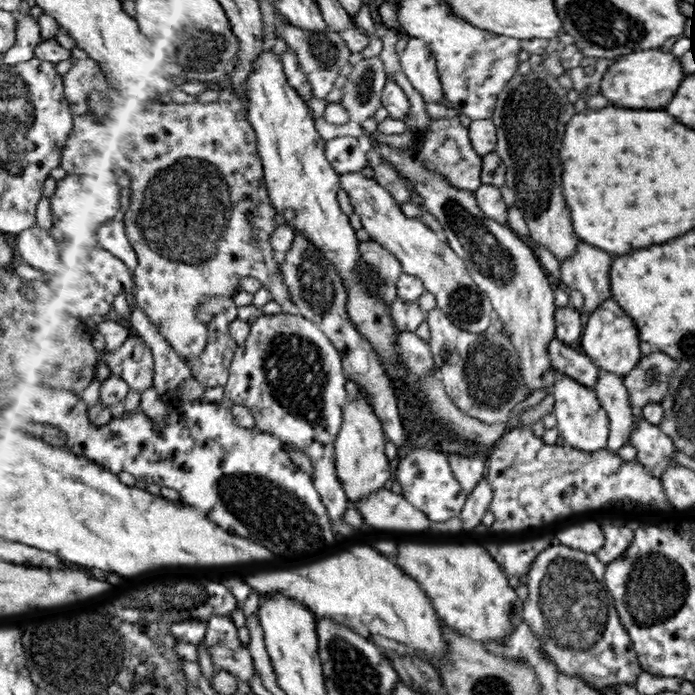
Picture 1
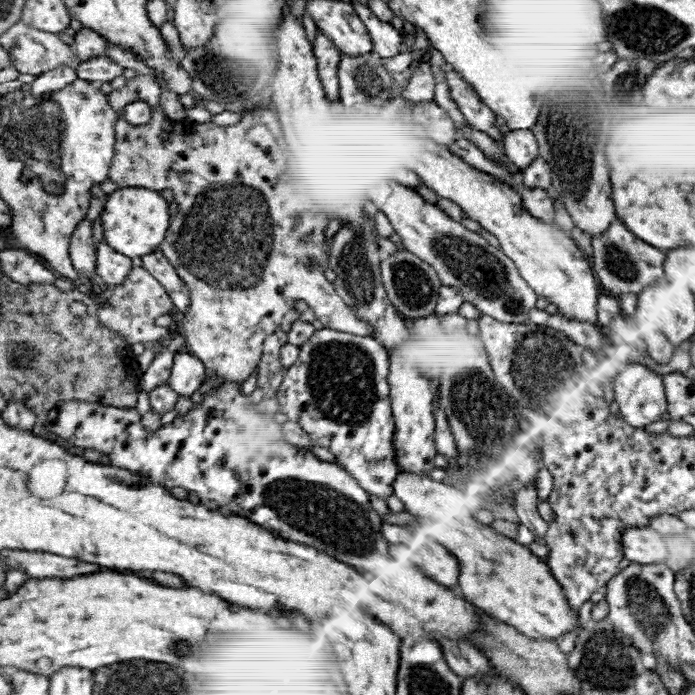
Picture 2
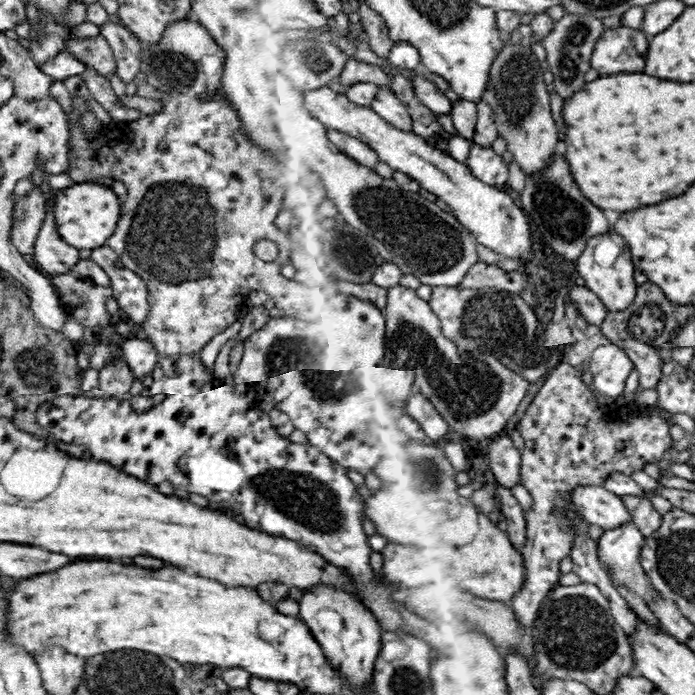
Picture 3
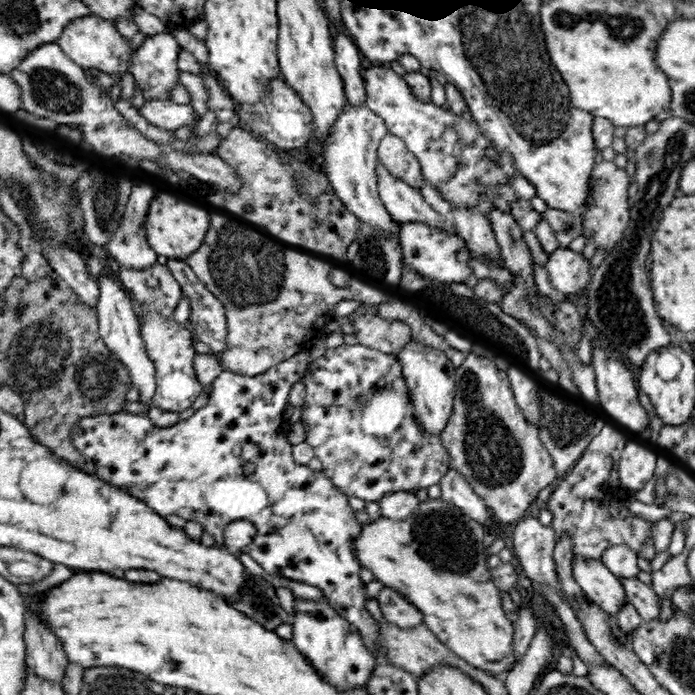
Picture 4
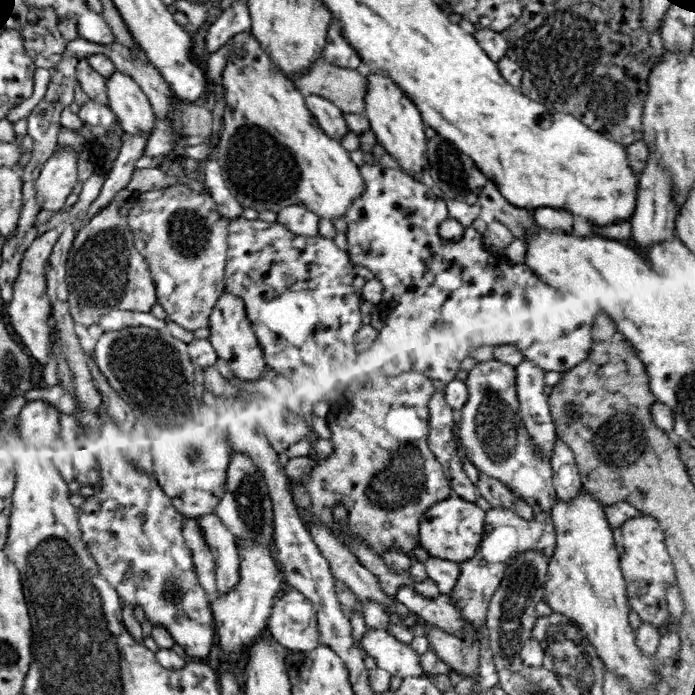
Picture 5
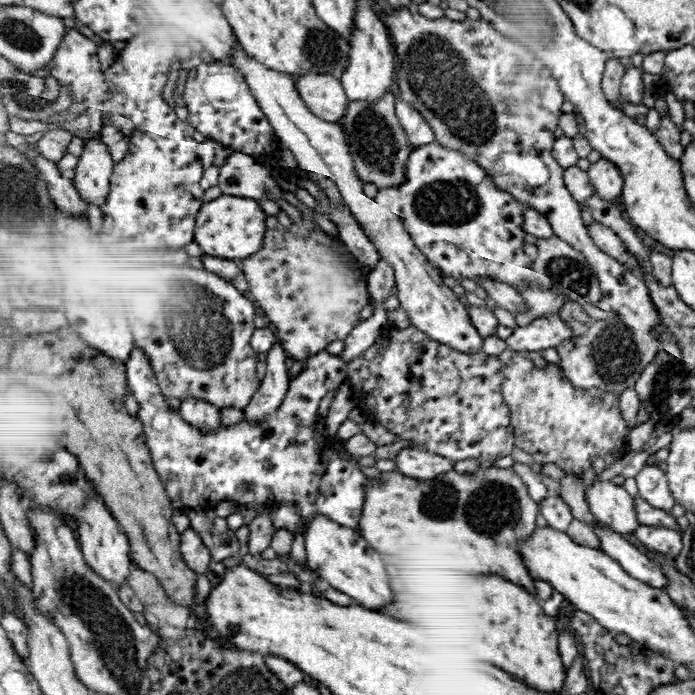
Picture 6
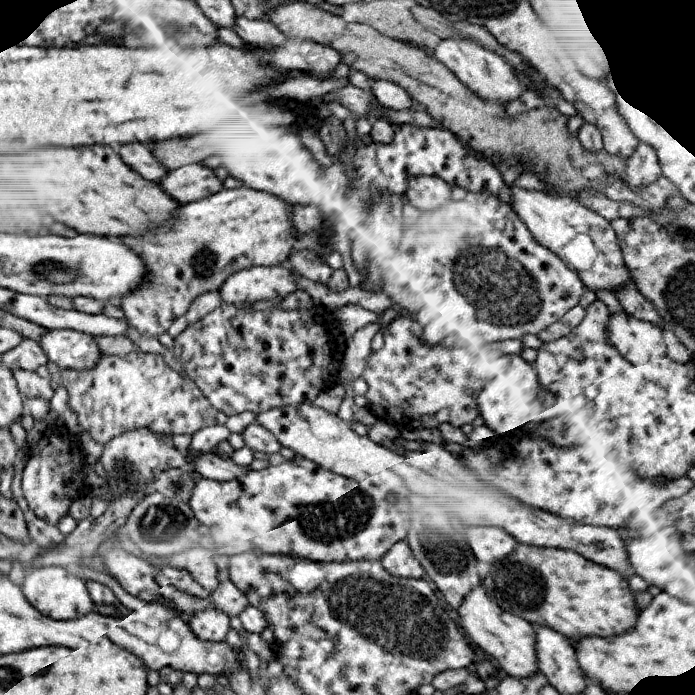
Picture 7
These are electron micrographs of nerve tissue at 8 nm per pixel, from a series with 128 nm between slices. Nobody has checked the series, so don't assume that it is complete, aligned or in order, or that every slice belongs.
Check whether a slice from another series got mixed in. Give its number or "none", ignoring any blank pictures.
none

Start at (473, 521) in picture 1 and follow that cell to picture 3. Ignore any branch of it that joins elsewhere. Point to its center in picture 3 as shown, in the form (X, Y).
(512, 509)

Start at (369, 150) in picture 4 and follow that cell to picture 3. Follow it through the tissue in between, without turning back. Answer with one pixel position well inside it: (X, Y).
(415, 234)

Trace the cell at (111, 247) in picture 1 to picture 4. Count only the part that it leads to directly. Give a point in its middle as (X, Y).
(208, 318)

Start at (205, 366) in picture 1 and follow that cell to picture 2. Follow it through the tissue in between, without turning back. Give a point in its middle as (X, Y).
(271, 372)

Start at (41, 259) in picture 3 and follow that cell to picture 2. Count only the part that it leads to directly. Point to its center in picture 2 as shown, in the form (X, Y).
(113, 268)

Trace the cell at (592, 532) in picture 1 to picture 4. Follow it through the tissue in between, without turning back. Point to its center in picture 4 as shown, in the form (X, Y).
(600, 584)

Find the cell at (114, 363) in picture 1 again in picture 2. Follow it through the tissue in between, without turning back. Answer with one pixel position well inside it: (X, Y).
(189, 373)

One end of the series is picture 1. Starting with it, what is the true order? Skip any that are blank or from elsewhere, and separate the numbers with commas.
1, 2, 3, 4, 5, 6, 7

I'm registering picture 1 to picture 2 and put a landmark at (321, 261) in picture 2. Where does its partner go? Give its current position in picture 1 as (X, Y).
(281, 247)

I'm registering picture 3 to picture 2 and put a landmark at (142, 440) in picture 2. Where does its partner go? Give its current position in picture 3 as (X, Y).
(126, 431)

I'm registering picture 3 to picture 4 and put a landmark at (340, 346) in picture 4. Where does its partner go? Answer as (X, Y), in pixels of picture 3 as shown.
(275, 314)

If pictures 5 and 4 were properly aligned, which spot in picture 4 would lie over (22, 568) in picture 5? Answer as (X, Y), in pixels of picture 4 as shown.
(577, 108)

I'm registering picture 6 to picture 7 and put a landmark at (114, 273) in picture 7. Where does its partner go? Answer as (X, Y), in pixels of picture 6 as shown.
(525, 535)

